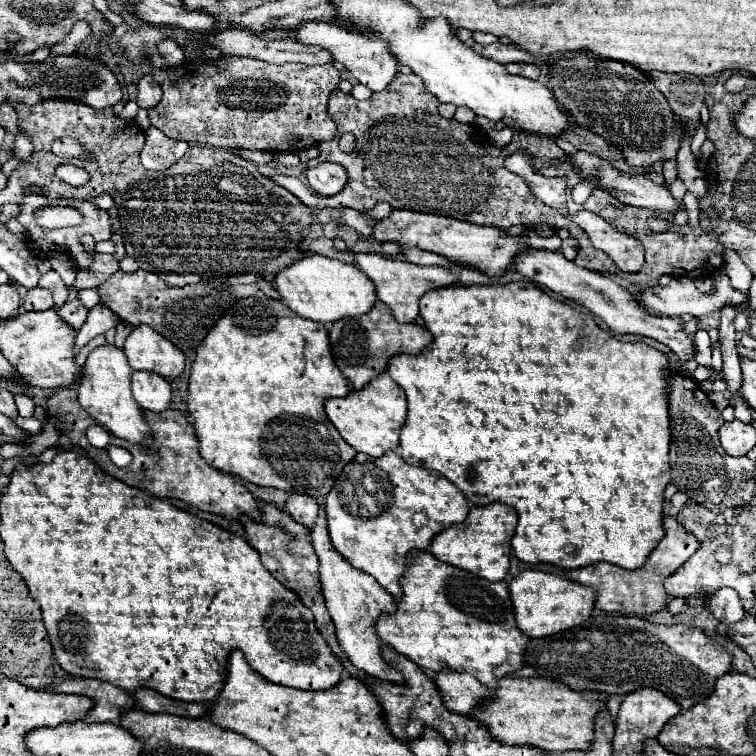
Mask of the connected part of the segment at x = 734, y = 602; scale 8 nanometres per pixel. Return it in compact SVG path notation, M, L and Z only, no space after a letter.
M724 587L720 591L716 591L716 595L712 595L710 599L710 613L720 621L720 623L736 623L744 617L744 607L738 599L738 593L734 593L732 589Z

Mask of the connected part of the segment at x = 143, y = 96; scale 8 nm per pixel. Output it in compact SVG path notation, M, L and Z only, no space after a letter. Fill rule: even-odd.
M144 75L140 81L138 81L138 97L136 97L136 103L138 107L144 107L144 109L150 109L150 107L156 107L162 99L162 89L160 85L154 81L152 75Z

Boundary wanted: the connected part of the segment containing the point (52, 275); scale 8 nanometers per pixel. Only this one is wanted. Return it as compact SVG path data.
M48 271L48 273L44 273L42 279L40 279L40 287L48 289L48 291L52 293L56 307L60 307L60 305L64 305L64 303L68 301L70 291L68 291L66 283L62 281L62 277L60 277L56 271Z

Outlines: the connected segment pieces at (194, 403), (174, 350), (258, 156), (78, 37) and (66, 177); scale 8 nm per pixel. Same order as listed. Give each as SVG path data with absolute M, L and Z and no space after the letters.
M258 295L240 299L206 335L196 351L188 383L188 411L206 463L260 487L302 493L322 499L356 451L330 423L324 403L330 397L346 397L352 391L348 379L336 367L326 325L298 317L282 301Z
M146 325L128 335L124 353L134 371L152 371L168 381L178 379L186 367L184 353Z
M238 149L240 151L240 155L244 157L244 159L248 159L248 161L252 161L252 163L256 163L256 165L266 165L266 163L270 163L270 161L274 161L274 153L264 153L264 151L242 151L242 149Z
M76 23L76 25L74 25L74 31L66 37L66 43L58 43L58 45L54 45L50 51L58 51L58 55L60 55L60 53L64 53L64 55L74 55L74 53L78 51L78 45L80 45L88 35L90 35L90 29L86 27L86 23Z
M60 165L56 169L56 175L70 185L84 185L84 183L90 181L90 175L84 169L78 169L78 167L72 167L72 165Z

